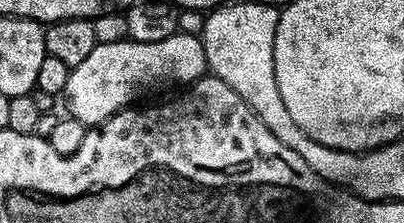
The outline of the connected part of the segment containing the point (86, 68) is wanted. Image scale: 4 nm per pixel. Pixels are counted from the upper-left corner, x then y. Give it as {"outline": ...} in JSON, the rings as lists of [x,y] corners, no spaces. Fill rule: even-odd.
{"outline":[[[181,31],[169,38],[161,38],[161,42],[137,42],[128,38],[98,44],[81,66],[71,70],[65,101],[71,111],[68,113],[82,124],[104,124],[113,114],[132,107],[138,96],[155,92],[162,84],[189,85],[208,72],[202,39]]]}

